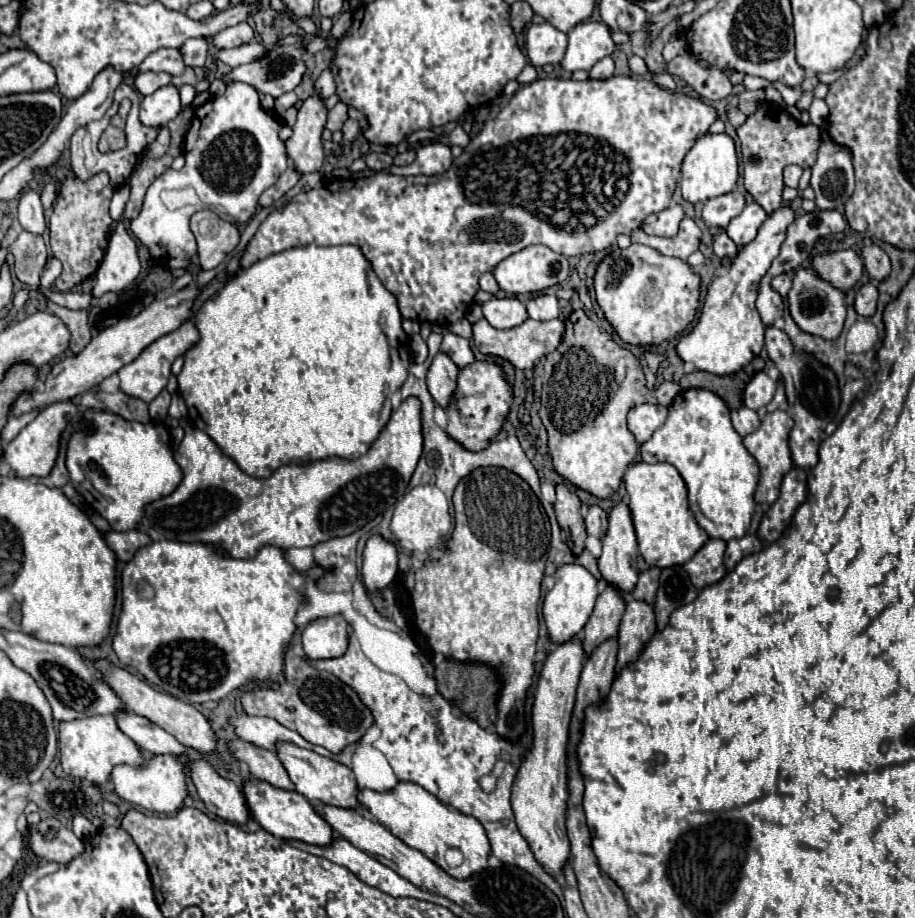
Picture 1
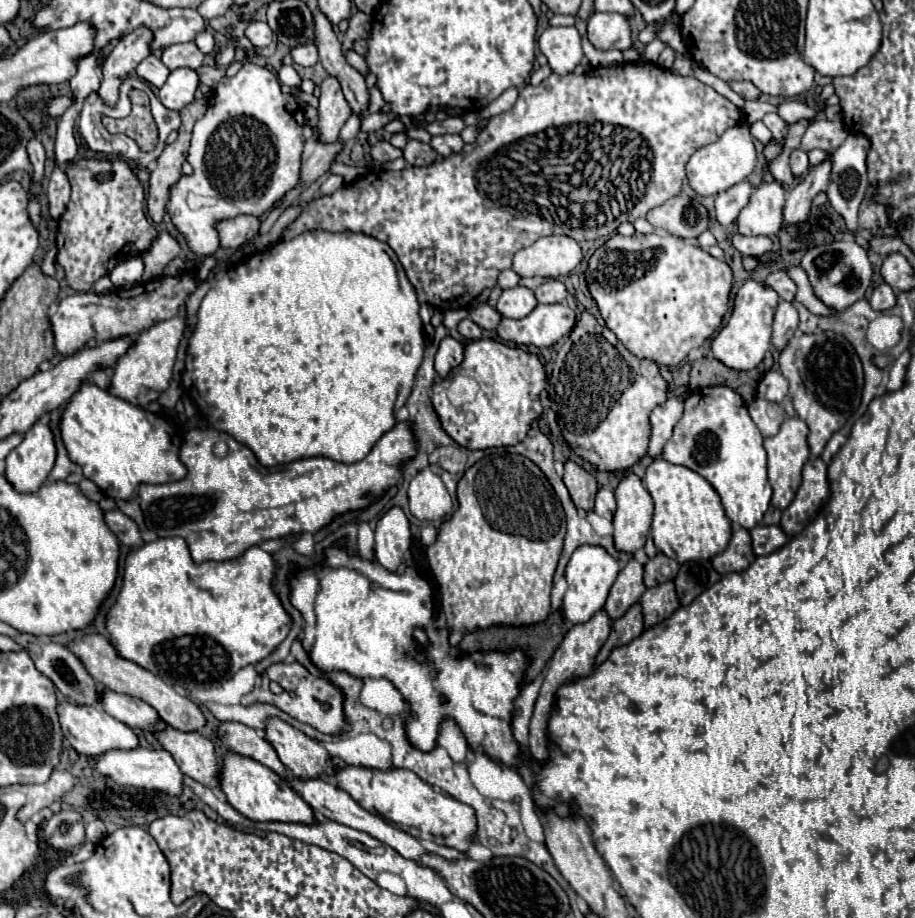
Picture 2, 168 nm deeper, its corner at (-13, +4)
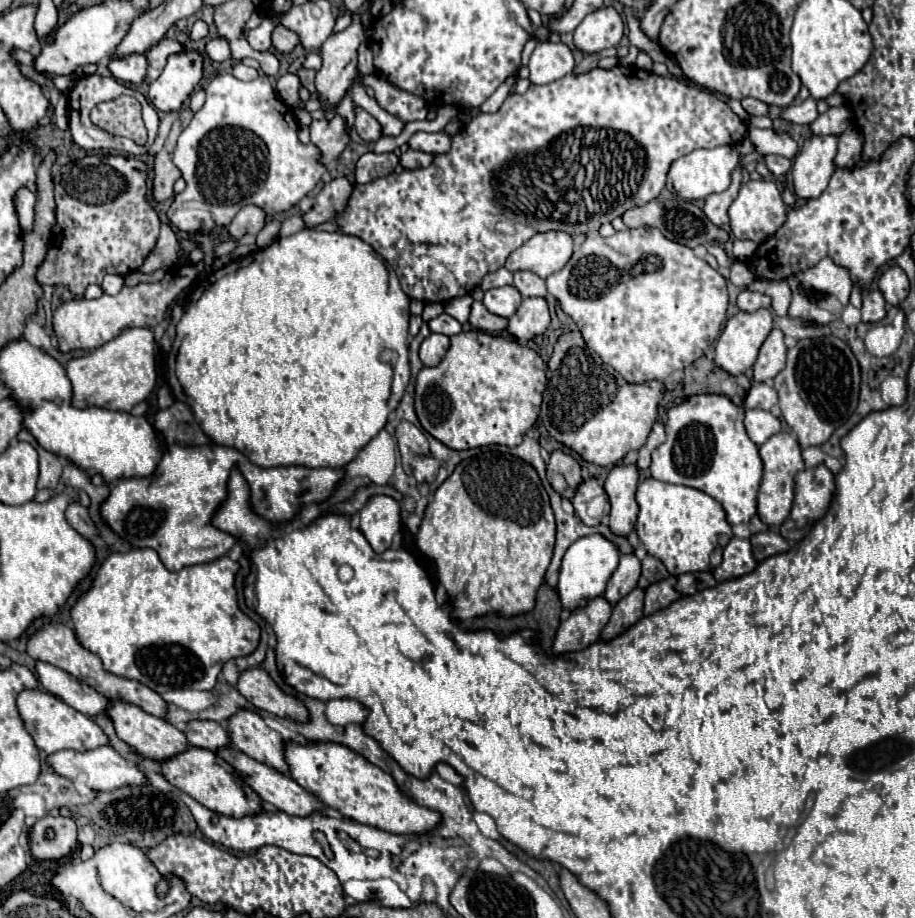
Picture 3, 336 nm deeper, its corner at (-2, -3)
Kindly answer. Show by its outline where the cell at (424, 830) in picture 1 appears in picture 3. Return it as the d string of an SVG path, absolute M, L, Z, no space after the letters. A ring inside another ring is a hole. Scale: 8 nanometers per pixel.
M321 740L311 744L285 742L283 756L289 766L289 776L307 792L317 796L319 802L337 810L345 818L359 824L377 826L393 834L421 834L421 830L431 830L437 826L437 814L433 814L433 810L425 810L405 798L387 772L343 744Z

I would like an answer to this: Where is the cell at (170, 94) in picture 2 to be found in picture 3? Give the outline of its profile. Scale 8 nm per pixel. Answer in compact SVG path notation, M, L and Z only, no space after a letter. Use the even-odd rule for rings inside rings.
M195 48L171 54L161 76L147 86L149 102L161 112L173 112L183 106L203 76L205 54Z

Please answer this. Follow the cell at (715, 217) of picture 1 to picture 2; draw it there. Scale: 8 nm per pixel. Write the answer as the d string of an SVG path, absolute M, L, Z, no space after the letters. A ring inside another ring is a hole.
M742 181L722 193L716 195L716 221L720 225L732 225L740 211L750 203L752 195L752 185L748 181Z

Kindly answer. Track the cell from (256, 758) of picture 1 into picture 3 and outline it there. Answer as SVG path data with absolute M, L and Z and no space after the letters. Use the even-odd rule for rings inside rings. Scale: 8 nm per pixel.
M191 720L191 722L187 722L185 736L187 736L187 742L191 746L207 748L213 752L229 744L229 732L213 720Z

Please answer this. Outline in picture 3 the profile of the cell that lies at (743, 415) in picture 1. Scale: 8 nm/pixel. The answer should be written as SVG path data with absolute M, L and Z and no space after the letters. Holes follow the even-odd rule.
M747 410L745 414L745 428L749 438L761 446L765 444L773 434L777 434L781 430L781 422L765 410Z

